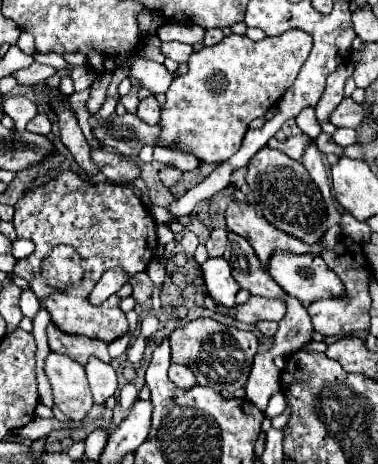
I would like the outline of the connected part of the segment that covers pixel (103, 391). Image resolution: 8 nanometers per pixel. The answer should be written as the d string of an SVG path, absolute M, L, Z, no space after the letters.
M90 357L86 363L86 375L88 383L94 395L94 403L104 403L108 397L112 397L118 389L116 371L110 363L100 363L98 357Z

